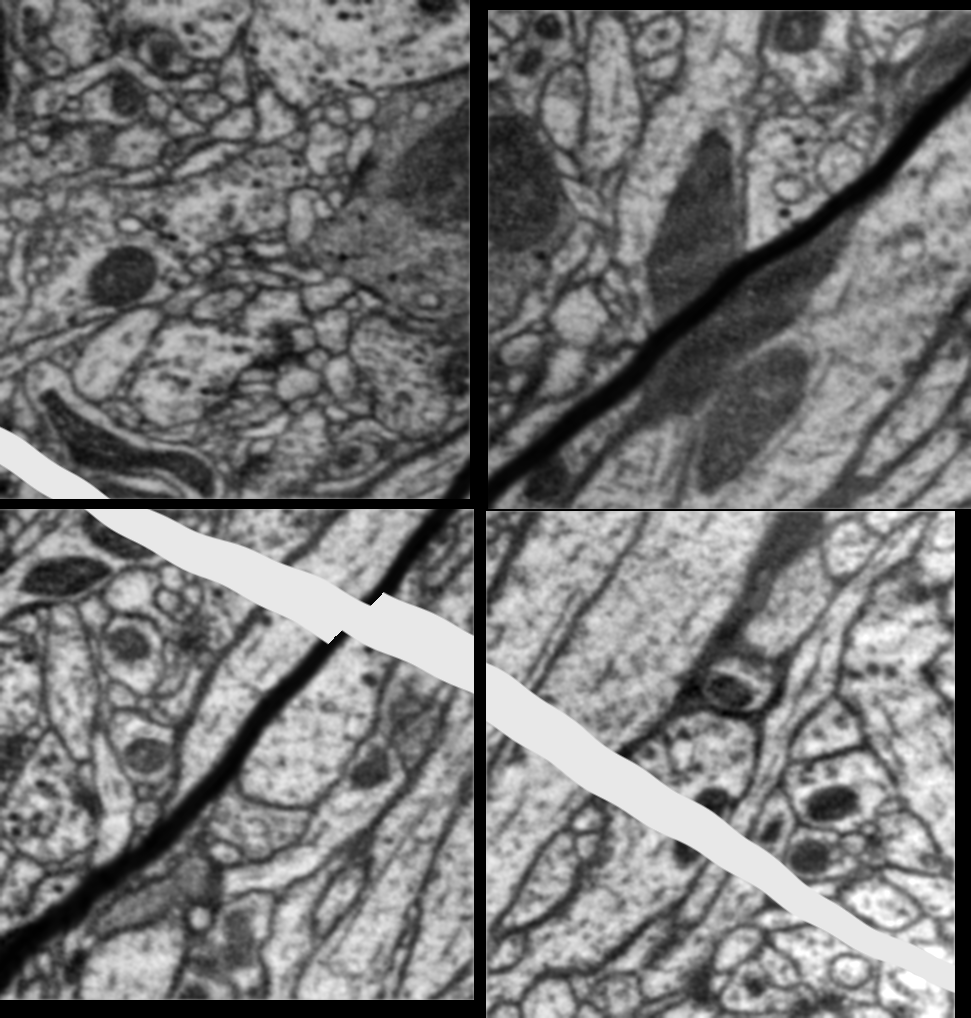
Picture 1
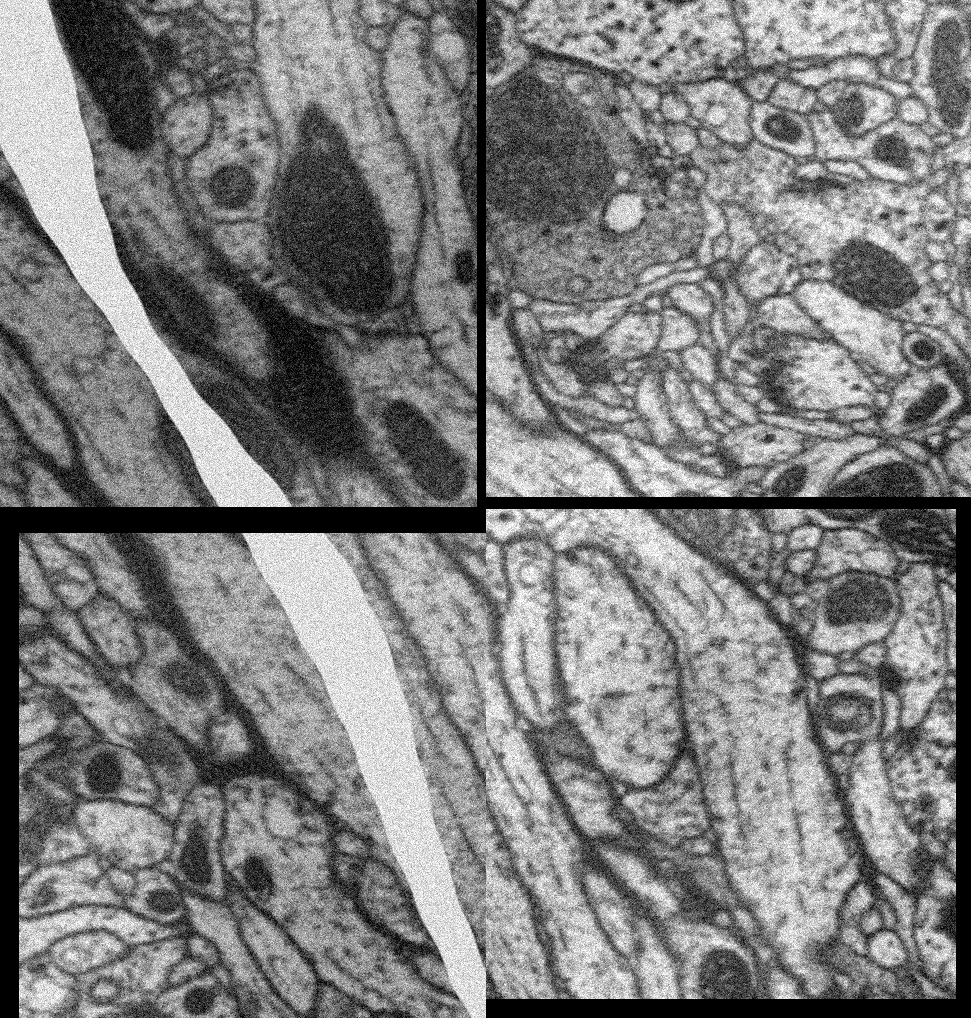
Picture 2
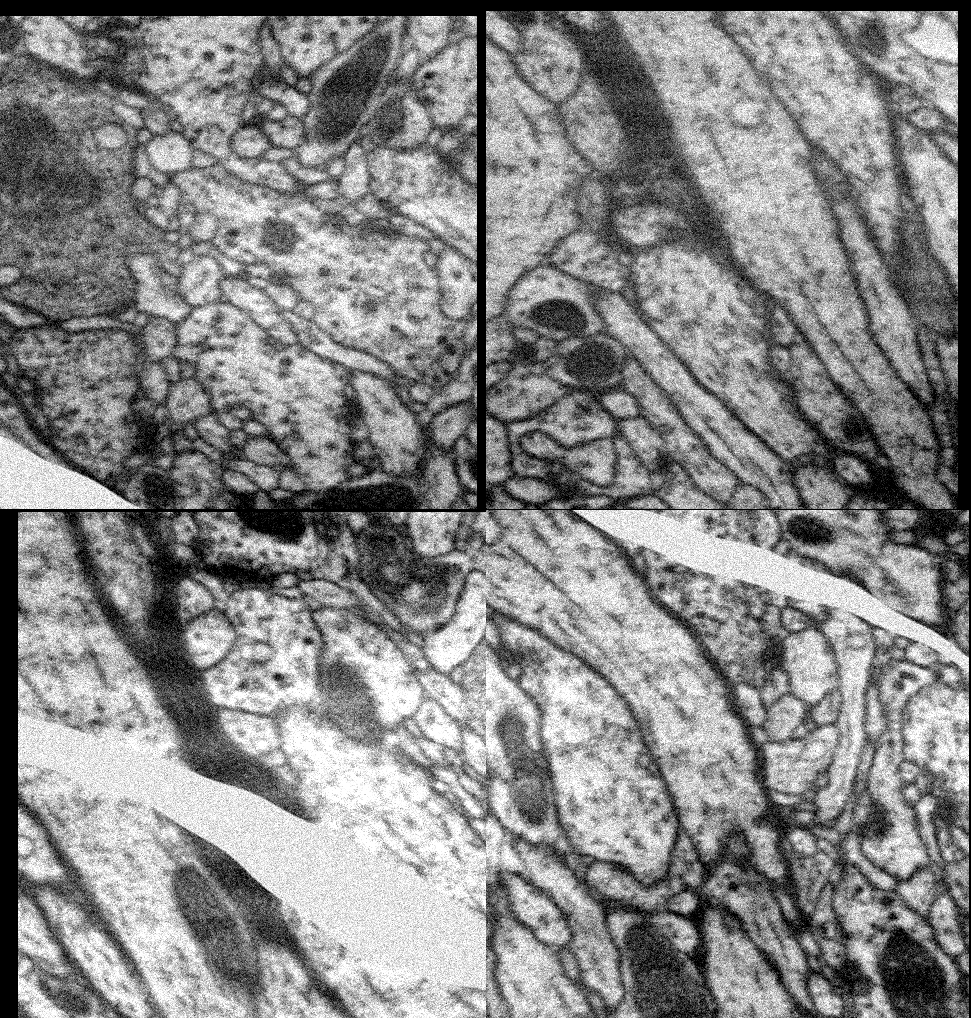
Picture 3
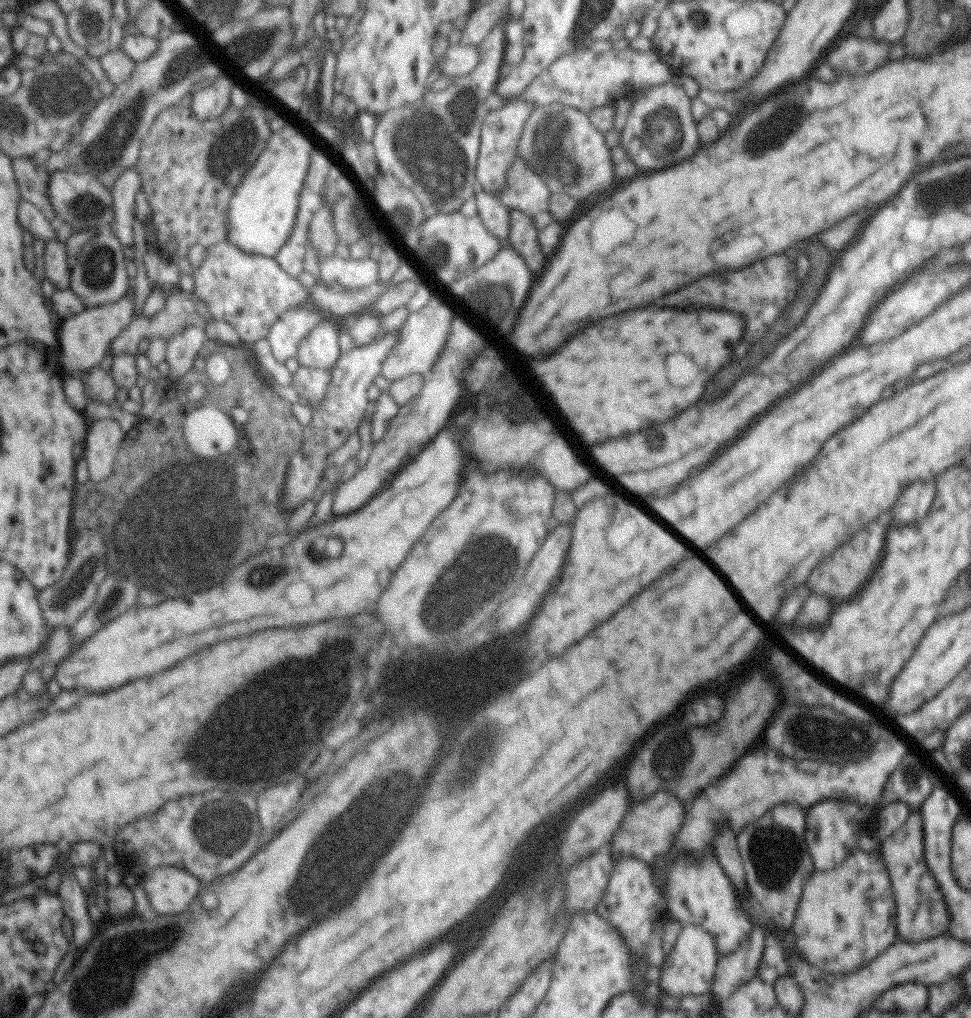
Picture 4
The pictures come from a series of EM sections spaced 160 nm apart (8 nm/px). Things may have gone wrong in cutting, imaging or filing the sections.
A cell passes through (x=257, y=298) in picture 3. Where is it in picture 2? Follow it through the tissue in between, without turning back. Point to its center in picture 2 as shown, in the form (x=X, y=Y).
(x=783, y=314)

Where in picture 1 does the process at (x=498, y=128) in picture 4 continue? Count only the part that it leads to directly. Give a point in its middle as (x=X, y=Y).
(x=132, y=592)

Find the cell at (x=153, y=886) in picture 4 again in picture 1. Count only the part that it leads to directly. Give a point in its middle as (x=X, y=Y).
(x=841, y=169)

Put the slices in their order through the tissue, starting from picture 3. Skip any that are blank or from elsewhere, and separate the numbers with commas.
3, 1, 2, 4

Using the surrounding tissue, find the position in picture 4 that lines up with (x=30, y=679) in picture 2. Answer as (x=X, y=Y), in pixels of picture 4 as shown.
(x=690, y=925)

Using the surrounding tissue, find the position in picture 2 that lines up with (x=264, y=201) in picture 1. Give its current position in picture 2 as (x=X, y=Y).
(x=727, y=194)

